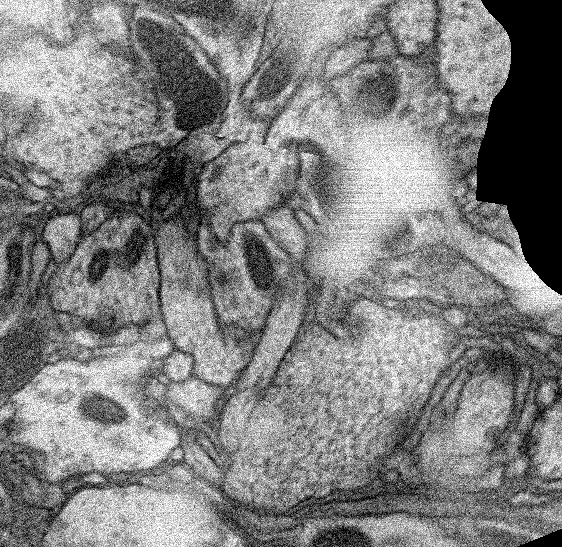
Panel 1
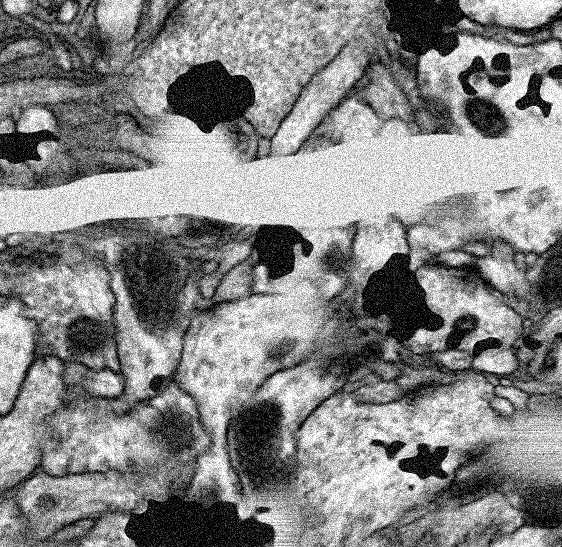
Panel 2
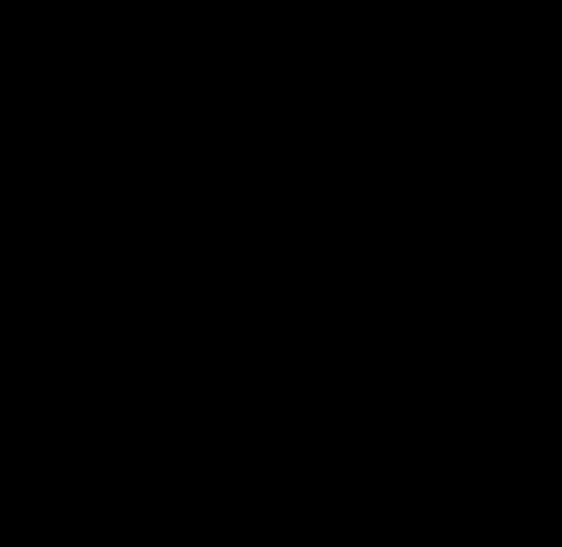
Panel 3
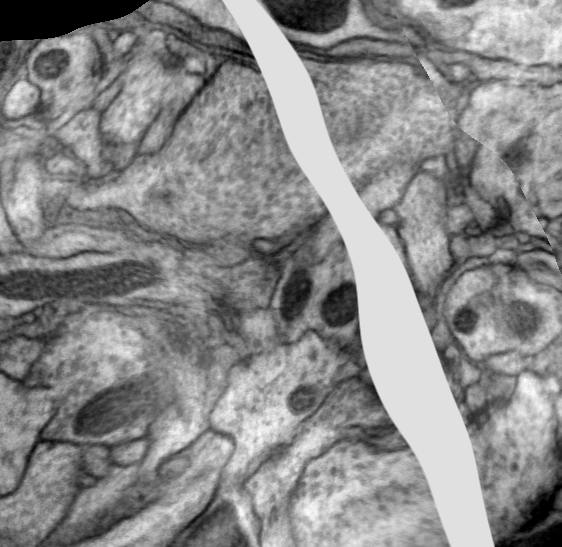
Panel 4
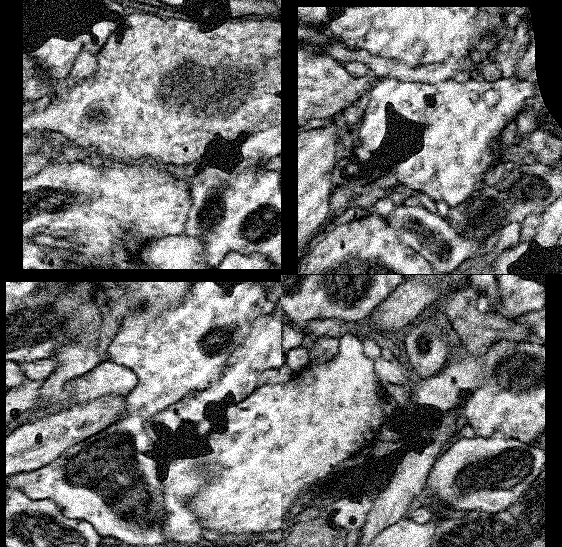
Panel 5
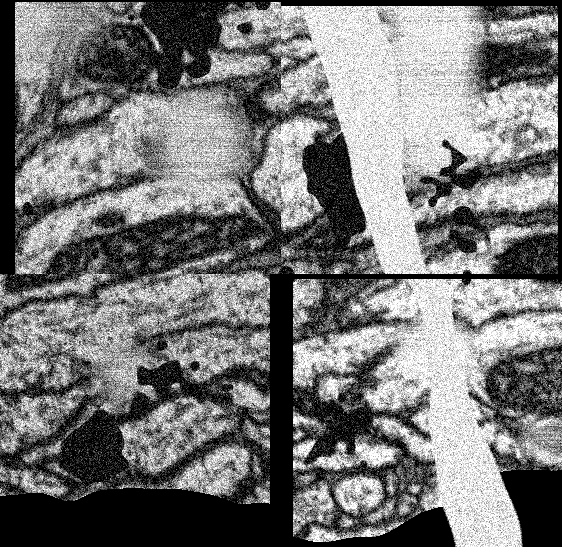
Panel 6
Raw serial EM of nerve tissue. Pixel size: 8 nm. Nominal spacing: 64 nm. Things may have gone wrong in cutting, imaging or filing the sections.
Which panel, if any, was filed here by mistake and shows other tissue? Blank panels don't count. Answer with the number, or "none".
6

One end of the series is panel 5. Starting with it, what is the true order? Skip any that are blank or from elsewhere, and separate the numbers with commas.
5, 4, 2, 1

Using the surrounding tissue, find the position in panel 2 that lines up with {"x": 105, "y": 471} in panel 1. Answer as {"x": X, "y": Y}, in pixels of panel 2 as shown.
{"x": 503, "y": 44}

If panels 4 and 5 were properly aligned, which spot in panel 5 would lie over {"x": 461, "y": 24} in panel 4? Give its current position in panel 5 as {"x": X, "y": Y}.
{"x": 362, "y": 23}

